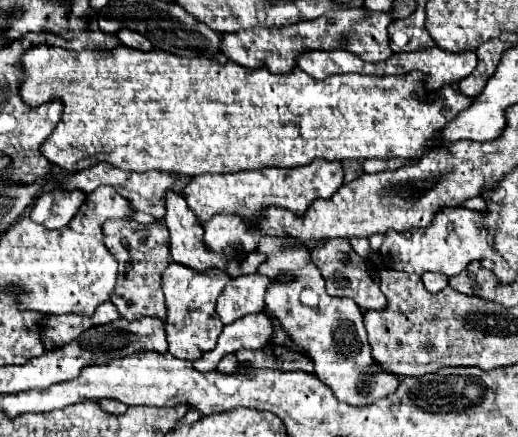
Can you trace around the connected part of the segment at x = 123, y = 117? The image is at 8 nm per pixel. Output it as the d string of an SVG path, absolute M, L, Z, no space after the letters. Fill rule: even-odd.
M38 44L32 46L28 52L22 54L20 58L22 70L24 70L24 80L20 84L20 98L28 106L40 106L50 100L62 100L64 112L60 118L60 124L54 128L54 132L46 138L46 142L40 146L40 152L56 166L60 166L64 172L78 172L84 168L94 166L96 162L108 162L120 170L132 170L132 172L148 172L148 170L160 170L160 172L174 172L174 174L186 174L186 176L198 176L202 172L240 172L240 170L260 170L264 167L296 168L296 166L306 166L314 158L324 158L324 160L346 160L346 158L356 158L356 160L366 160L366 158L420 158L428 152L426 142L434 140L442 126L446 126L460 110L466 110L468 104L472 102L452 86L442 86L438 94L430 96L420 96L416 90L422 88L422 78L418 74L404 74L404 76L364 76L364 74L338 74L330 76L326 80L314 80L300 68L294 70L294 74L286 76L274 76L266 68L244 68L232 60L220 64L210 58L182 58L170 52L162 50L134 50L124 44L118 44L112 50L68 50L60 46L48 46L48 44Z

